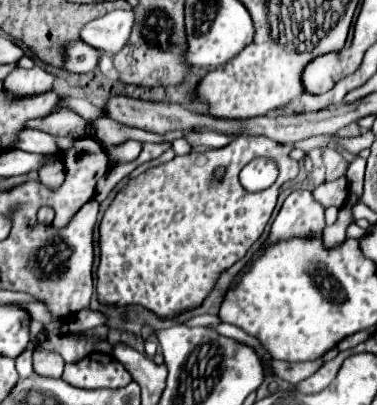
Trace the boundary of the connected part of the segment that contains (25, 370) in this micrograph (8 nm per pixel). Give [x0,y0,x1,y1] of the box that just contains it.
[16,347,34,377]

